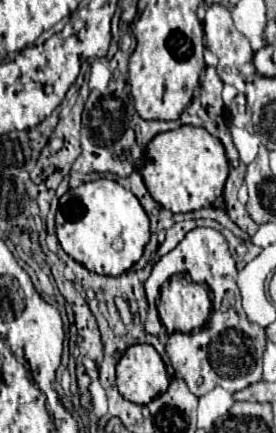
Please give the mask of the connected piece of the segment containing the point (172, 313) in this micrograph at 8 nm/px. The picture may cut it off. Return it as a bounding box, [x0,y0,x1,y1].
[158,276,212,334]

